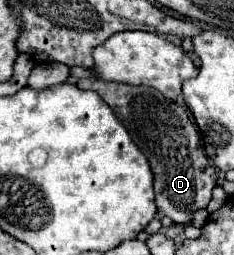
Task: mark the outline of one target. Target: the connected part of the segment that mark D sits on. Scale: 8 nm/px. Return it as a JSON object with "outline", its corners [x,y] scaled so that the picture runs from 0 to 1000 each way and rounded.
{"outline":[[[423,306],[389,314],[389,353],[406,353],[474,416],[491,455],[560,525],[568,557],[628,612],[662,682],[662,792],[679,831],[697,847],[722,847],[756,878],[791,878],[842,824],[885,816],[927,698],[919,659],[893,651],[842,486],[825,478],[808,424],[774,400],[705,392],[705,376],[688,361],[662,361],[662,345],[449,322]]]}

